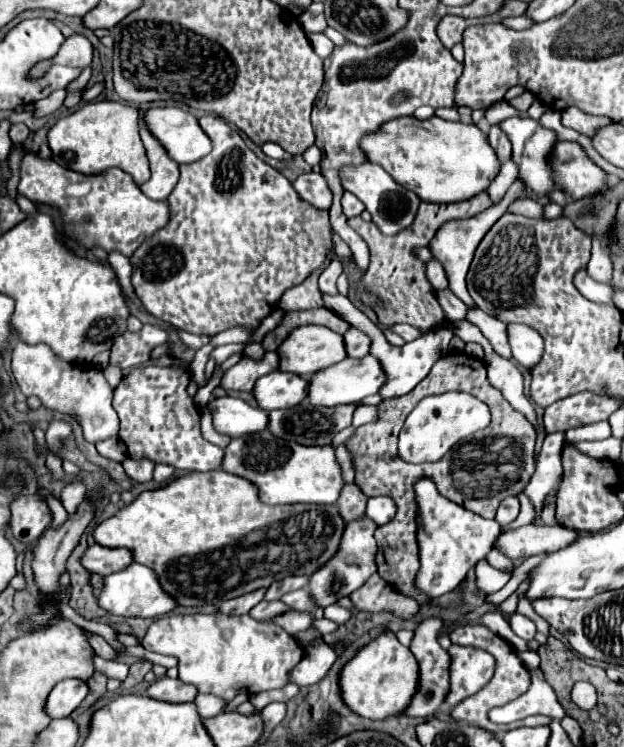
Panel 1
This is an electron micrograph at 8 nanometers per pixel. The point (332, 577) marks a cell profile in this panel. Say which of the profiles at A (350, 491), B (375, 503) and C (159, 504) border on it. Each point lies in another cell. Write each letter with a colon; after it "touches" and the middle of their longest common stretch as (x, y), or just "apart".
A: touches (356, 518)
B: touches (372, 519)
C: touches (334, 553)

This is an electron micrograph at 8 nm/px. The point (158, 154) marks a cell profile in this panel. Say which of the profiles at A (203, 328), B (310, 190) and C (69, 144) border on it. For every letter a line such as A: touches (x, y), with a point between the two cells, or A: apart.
A: touches (176, 183)
B: apart
C: touches (146, 156)

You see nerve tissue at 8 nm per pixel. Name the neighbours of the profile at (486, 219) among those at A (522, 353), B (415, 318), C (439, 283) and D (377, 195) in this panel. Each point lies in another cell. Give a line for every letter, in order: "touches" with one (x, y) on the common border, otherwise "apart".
A: apart
B: touches (457, 219)
C: touches (443, 269)
D: apart

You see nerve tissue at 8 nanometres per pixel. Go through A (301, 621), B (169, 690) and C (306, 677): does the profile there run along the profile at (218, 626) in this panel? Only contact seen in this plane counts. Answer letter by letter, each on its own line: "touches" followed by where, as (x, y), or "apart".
A: touches (281, 628)
B: touches (189, 683)
C: touches (296, 665)

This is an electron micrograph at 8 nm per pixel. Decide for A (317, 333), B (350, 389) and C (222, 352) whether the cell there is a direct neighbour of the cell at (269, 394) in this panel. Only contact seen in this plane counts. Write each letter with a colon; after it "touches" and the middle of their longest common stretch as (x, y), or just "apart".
A: touches (294, 373)
B: touches (307, 389)
C: apart

